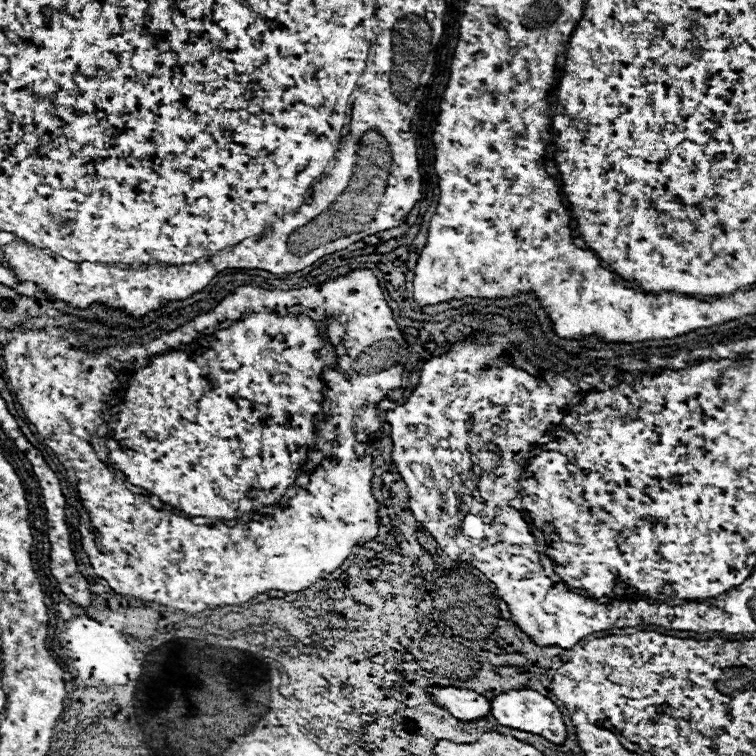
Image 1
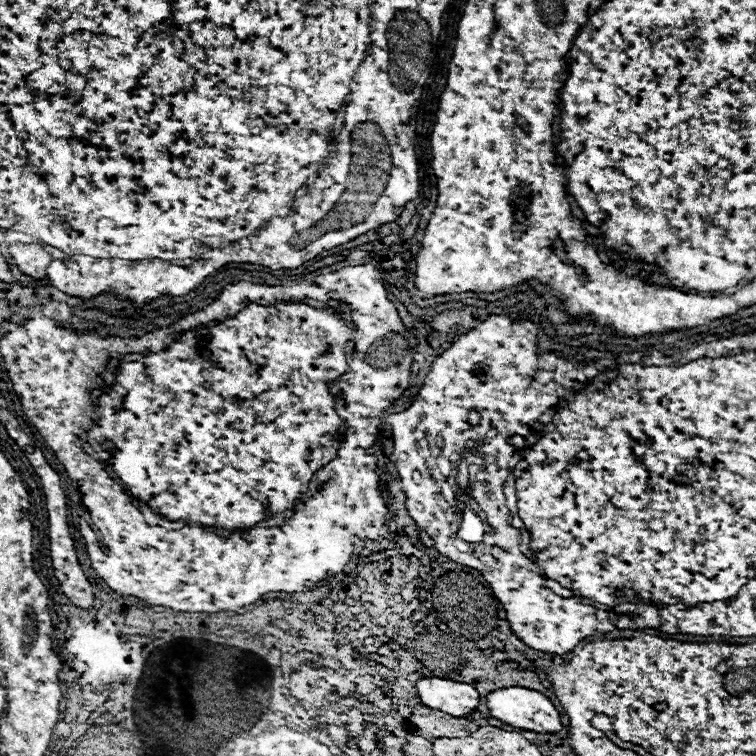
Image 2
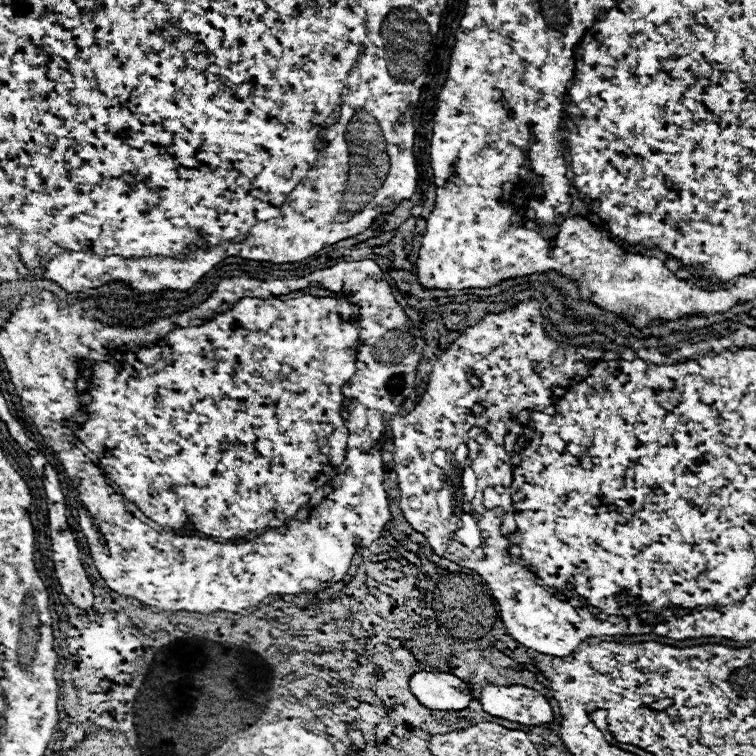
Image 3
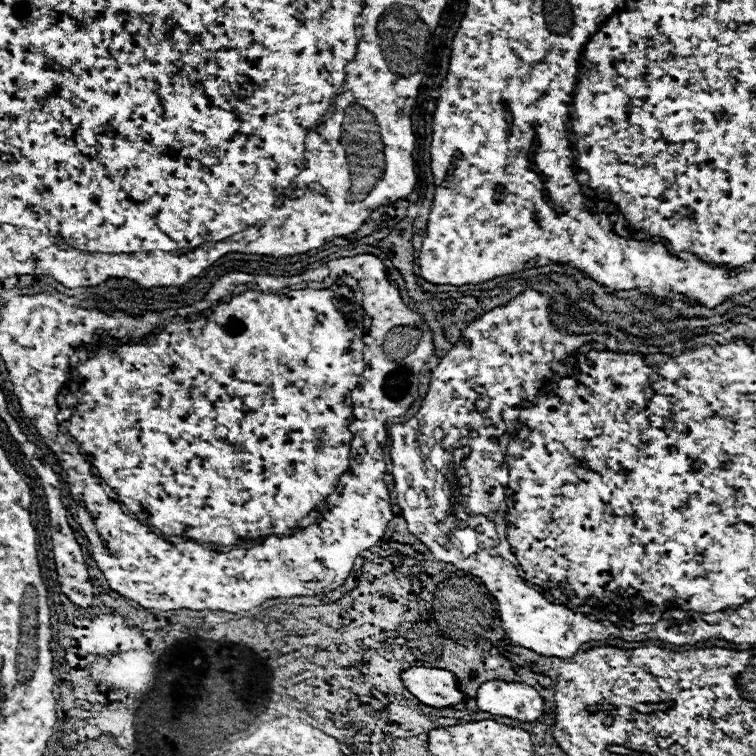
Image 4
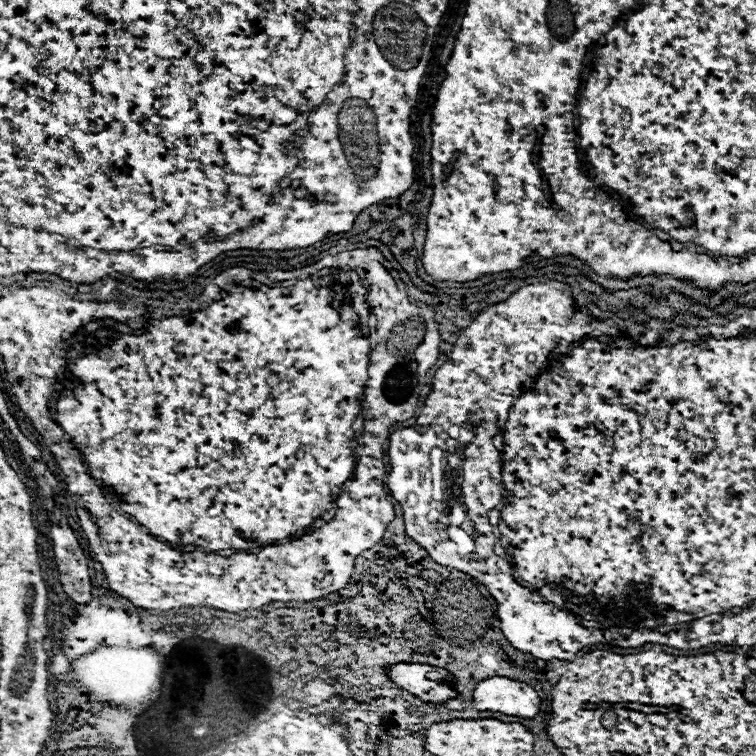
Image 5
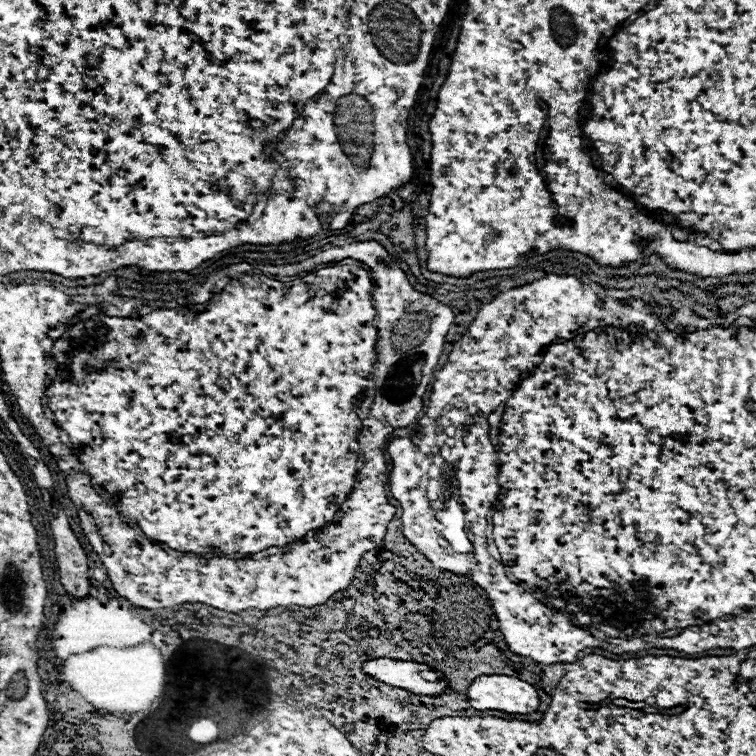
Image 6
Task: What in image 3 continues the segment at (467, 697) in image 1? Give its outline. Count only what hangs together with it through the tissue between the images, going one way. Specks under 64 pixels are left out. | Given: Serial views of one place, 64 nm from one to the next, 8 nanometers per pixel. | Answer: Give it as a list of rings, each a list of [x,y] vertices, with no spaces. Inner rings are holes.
[[[416,672],[410,678],[410,690],[422,706],[442,712],[460,712],[474,700],[472,688],[446,672]]]

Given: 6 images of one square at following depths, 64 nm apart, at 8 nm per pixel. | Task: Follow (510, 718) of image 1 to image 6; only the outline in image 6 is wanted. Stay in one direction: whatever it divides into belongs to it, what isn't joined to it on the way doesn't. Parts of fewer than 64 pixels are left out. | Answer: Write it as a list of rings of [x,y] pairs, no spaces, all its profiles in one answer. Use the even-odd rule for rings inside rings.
[[[504,674],[476,678],[466,694],[468,694],[470,706],[476,710],[532,714],[540,706],[540,698],[534,686]]]

